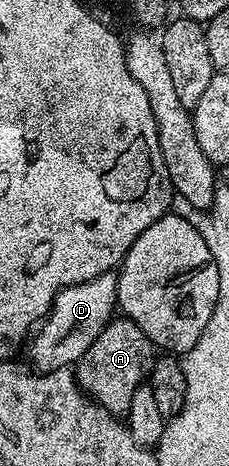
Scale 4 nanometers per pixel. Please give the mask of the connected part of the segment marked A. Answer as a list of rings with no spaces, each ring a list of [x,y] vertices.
[[[112,319],[93,339],[93,347],[74,366],[75,380],[90,400],[112,415],[126,415],[129,403],[133,403],[133,391],[151,376],[157,356],[156,346],[137,327],[137,323],[126,319]]]

